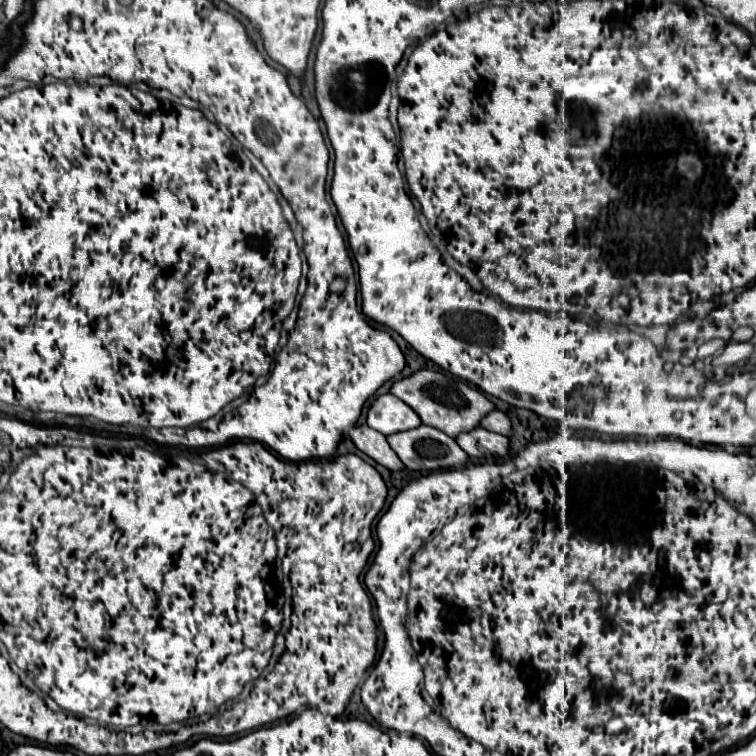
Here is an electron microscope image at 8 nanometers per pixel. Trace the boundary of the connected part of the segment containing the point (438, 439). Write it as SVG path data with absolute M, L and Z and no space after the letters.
M428 425L388 435L386 441L410 471L452 469L464 465L468 459L452 437Z

